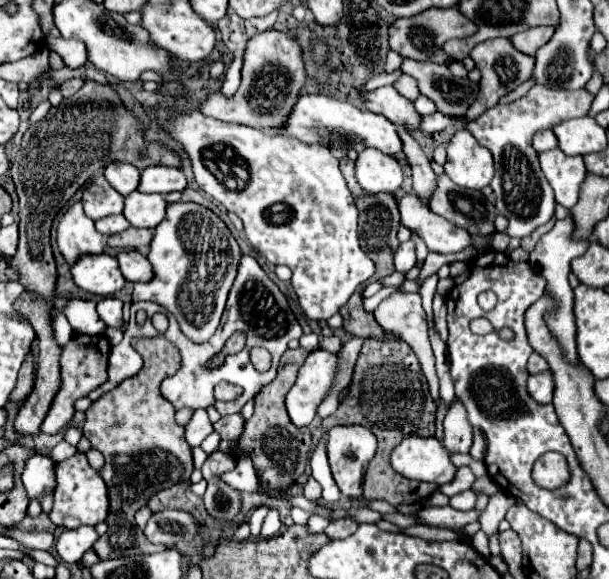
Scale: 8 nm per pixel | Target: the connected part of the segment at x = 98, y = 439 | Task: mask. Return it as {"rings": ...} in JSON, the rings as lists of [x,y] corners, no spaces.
{"rings":[[[164,335],[132,339],[132,347],[142,355],[144,367],[138,375],[124,379],[118,387],[94,401],[86,411],[82,427],[92,449],[98,449],[106,459],[100,475],[110,491],[110,515],[106,519],[108,531],[92,547],[100,559],[160,551],[138,529],[134,513],[138,507],[148,503],[150,493],[188,481],[192,473],[192,447],[184,439],[184,427],[174,419],[176,409],[160,393],[160,383],[180,369],[180,353]]]}

